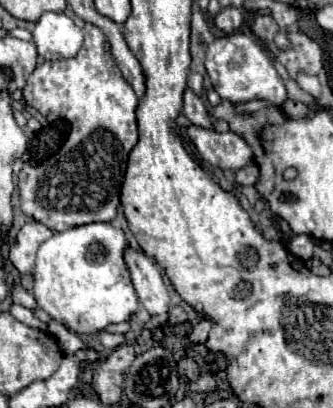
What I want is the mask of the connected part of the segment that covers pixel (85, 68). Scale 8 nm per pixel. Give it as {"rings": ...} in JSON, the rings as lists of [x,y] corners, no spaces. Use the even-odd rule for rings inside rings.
{"rings":[[[85,24],[83,34],[85,42],[77,56],[39,64],[29,76],[29,82],[23,90],[27,104],[33,106],[37,112],[47,118],[67,118],[71,122],[69,138],[65,146],[51,156],[49,166],[29,166],[29,162],[23,162],[23,168],[19,172],[19,202],[23,214],[37,222],[43,222],[53,232],[63,232],[91,222],[111,222],[117,216],[127,158],[137,144],[137,96],[115,66],[103,32],[91,24]]]}

